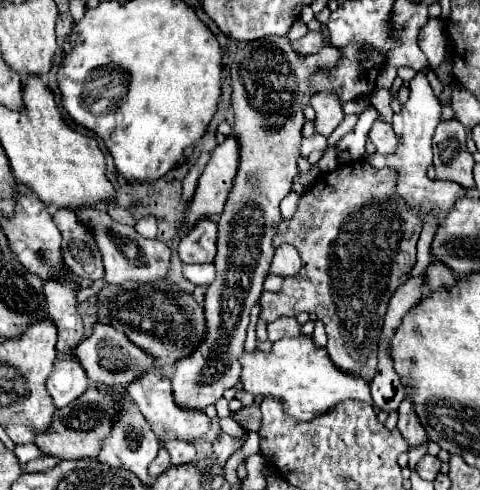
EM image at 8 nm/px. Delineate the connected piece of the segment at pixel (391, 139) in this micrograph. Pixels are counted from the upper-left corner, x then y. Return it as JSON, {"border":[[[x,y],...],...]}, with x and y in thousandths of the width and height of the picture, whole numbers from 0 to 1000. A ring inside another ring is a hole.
{"border":[[[781,245],[781,253],[769,265],[769,286],[781,294],[790,314],[819,314],[827,302],[827,278],[815,253],[798,245]]]}

